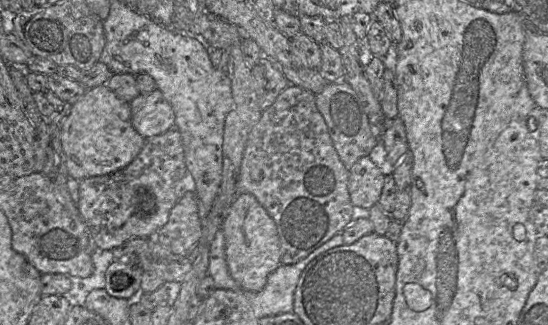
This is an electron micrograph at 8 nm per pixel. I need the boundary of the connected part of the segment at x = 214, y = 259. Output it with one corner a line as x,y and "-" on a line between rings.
222,229
217,231
210,245
208,274
212,276
216,289
243,291
229,273
225,252
225,236

